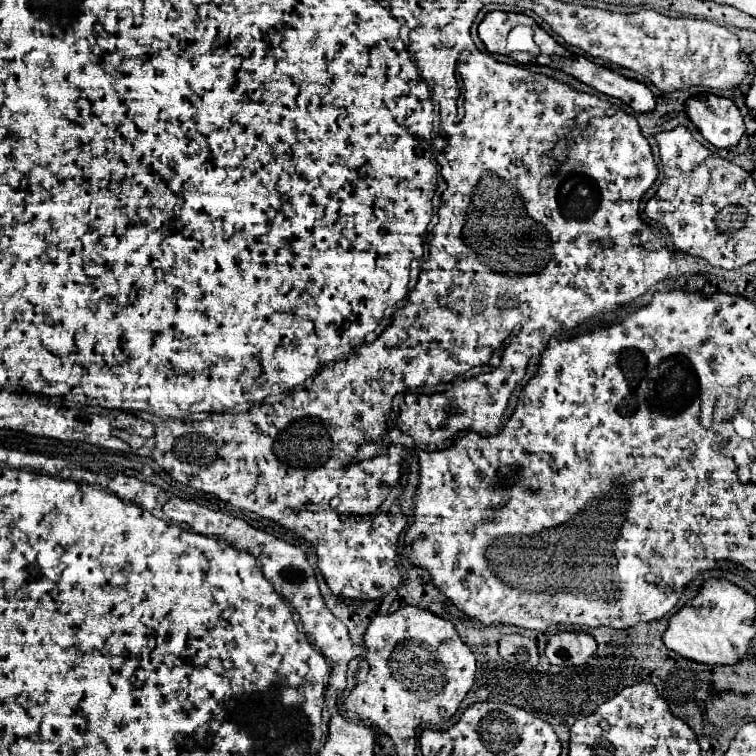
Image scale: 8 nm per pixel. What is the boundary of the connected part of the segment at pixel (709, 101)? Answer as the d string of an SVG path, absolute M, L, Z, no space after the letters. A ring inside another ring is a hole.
M699 94L687 100L687 114L705 140L717 148L733 148L745 134L745 122L731 98Z

